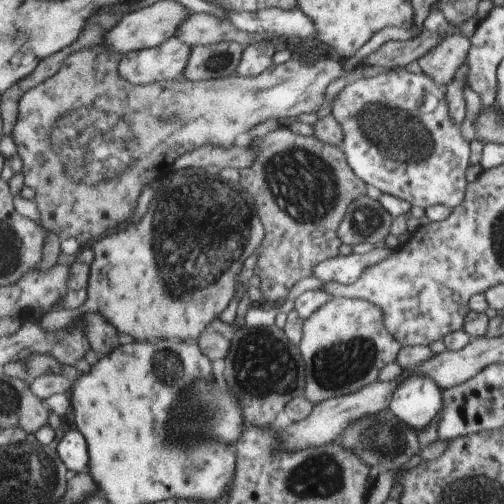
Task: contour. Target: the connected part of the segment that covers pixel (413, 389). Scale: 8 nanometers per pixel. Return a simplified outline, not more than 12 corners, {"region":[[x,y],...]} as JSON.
{"region":[[410,373],[387,408],[421,432],[443,408],[432,377]]}

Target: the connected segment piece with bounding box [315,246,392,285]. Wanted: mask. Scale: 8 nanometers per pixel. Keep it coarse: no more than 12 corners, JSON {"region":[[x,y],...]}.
{"region":[[387,246],[328,259],[315,268],[326,283],[354,284],[391,255]]}

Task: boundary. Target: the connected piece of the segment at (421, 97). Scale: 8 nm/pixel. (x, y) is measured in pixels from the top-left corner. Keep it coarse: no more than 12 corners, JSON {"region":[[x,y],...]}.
{"region":[[428,75],[333,103],[366,184],[423,209],[467,190],[470,144]]}

